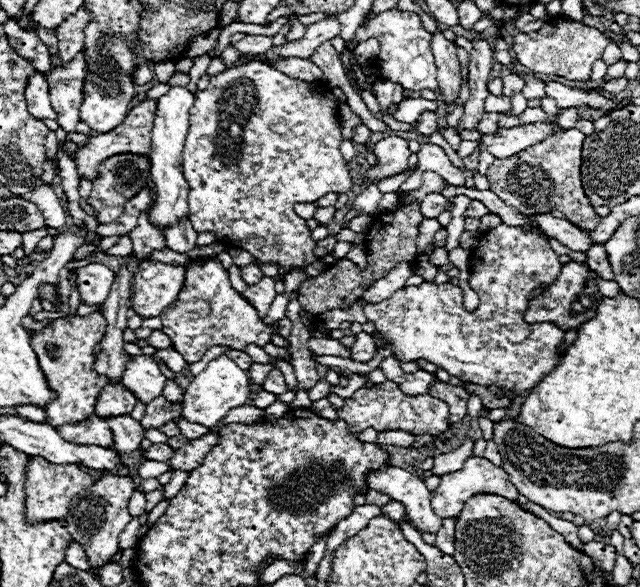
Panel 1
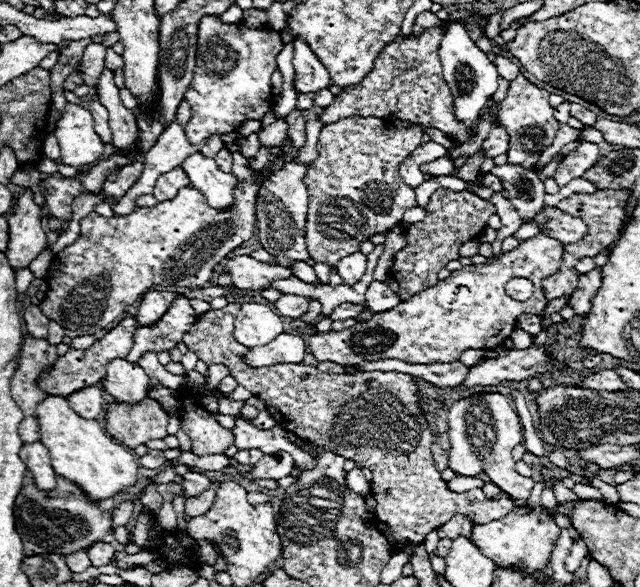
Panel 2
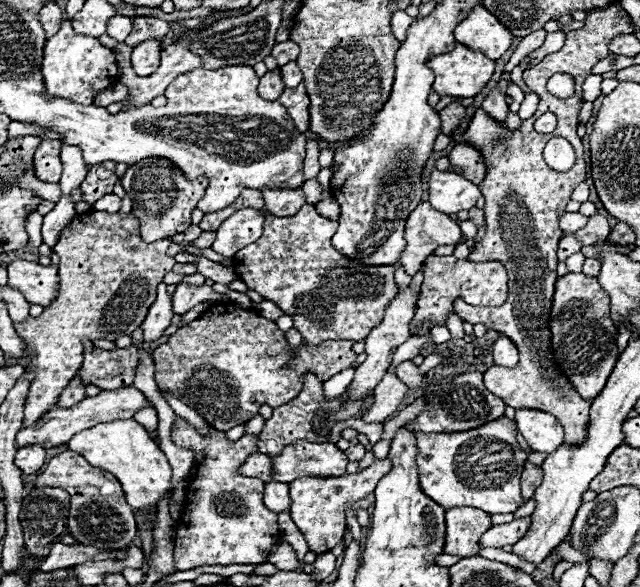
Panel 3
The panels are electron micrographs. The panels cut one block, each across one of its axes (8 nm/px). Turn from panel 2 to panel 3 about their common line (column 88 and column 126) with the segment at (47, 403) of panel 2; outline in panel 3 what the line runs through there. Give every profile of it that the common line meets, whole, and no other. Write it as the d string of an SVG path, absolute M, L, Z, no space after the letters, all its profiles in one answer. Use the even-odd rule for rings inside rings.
M114 420L114 422L104 422L94 428L88 428L80 434L76 434L68 442L68 450L78 452L84 456L92 466L108 470L118 478L122 484L122 490L126 494L128 504L134 510L146 510L146 508L156 508L158 502L168 496L170 492L170 464L164 456L164 452L158 448L158 444L150 438L146 428L138 424L136 420Z

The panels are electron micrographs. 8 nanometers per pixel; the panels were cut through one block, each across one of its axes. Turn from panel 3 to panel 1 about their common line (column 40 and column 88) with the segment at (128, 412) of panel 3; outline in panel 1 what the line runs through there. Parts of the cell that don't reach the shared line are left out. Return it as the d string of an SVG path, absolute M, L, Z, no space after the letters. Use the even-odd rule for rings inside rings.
M92 414L90 418L78 422L78 424L62 424L56 426L58 434L72 444L78 446L102 446L108 448L114 444L114 436L112 430L108 426L108 422L96 414Z

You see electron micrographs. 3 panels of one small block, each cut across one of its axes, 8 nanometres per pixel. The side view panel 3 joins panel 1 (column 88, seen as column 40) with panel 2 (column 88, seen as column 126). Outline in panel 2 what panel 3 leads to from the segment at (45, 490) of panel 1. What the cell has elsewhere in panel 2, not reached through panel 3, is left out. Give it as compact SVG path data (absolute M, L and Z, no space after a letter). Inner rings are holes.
M26 472L26 482L22 482L22 494L14 502L14 520L18 534L26 546L26 556L34 554L72 554L82 548L90 548L94 542L102 540L106 532L112 530L112 516L102 512L96 504L90 504L76 484L62 478L52 492L42 492L34 486L34 478Z

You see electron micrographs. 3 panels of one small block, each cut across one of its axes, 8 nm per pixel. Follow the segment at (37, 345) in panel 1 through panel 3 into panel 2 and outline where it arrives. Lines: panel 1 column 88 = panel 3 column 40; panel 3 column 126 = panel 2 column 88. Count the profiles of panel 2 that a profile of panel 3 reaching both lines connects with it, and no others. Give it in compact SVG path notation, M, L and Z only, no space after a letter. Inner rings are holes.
M268 168L260 172L250 172L246 182L238 182L234 188L234 204L228 210L210 208L200 190L186 186L170 202L158 202L152 208L136 208L126 218L102 218L96 212L90 212L80 220L80 238L58 252L46 274L50 292L38 304L48 318L58 320L64 326L66 336L88 336L98 330L108 328L118 320L128 306L132 306L148 288L152 286L182 286L182 288L202 288L210 282L218 262L228 256L234 248L244 244L254 236L256 230L256 198L260 184Z

